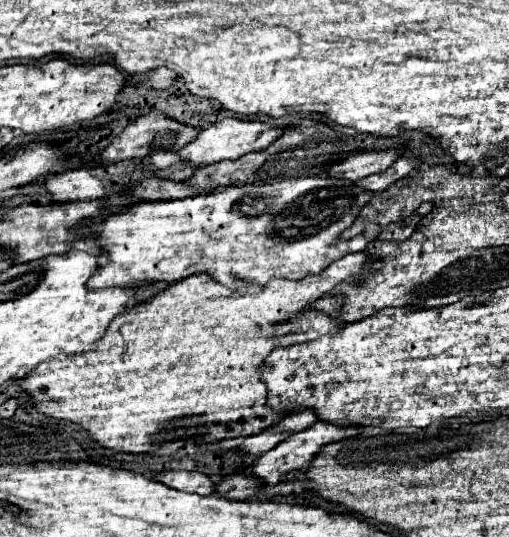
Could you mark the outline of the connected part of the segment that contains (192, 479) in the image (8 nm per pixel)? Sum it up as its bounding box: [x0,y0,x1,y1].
[156,472,214,496]

